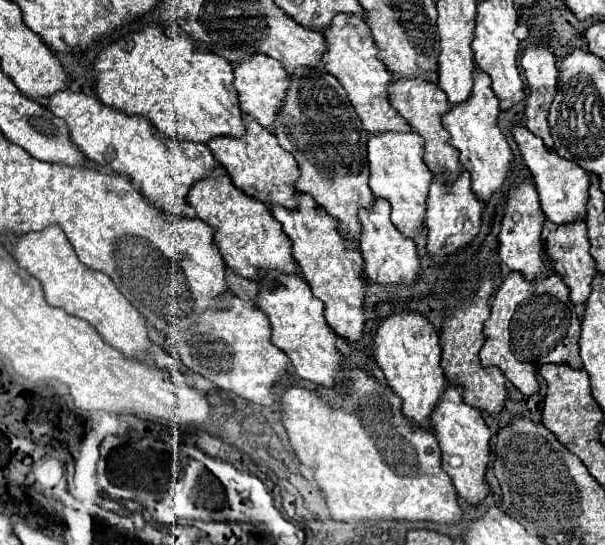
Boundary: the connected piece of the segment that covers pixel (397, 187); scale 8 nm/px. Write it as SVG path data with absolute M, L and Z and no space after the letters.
M385 132L379 136L369 136L369 188L373 196L383 198L391 204L391 222L403 232L405 238L415 238L425 228L425 210L427 210L427 194L433 182L433 174L423 160L423 138L411 132Z

